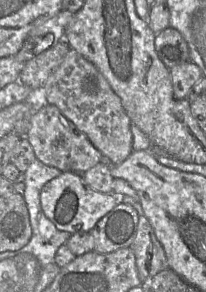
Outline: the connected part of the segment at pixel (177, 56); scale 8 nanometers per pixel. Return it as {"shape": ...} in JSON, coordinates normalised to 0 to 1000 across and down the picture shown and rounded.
{"shape":[[[816,92],[752,120],[752,171],[796,223],[835,229],[922,209],[913,151],[883,116]]]}

